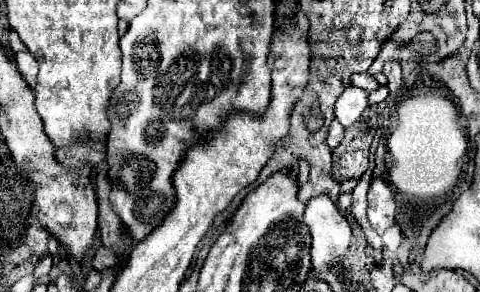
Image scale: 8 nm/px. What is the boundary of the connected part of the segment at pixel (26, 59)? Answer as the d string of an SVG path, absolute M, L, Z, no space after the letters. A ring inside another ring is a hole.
M22 50L16 54L16 66L20 70L20 74L26 78L26 82L30 84L30 88L34 90L34 84L36 84L36 74L38 74L38 64L36 64L36 58L28 52L28 50Z

